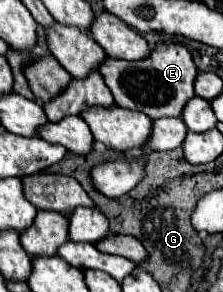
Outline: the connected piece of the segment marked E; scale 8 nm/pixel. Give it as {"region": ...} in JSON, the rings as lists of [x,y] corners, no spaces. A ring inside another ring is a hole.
{"region":[[[166,45],[164,49],[154,47],[152,57],[148,57],[146,61],[108,59],[100,73],[110,87],[118,107],[146,113],[152,121],[162,117],[180,117],[186,103],[196,97],[194,83],[198,69],[184,45]]]}

